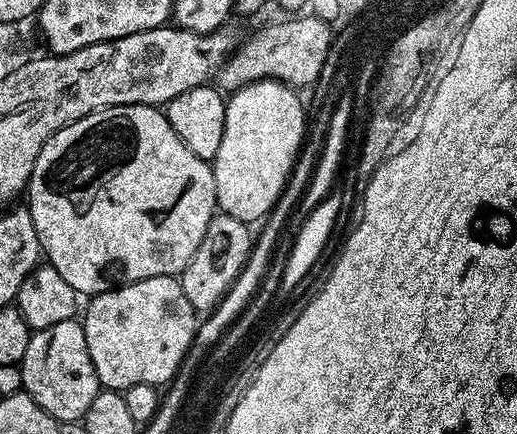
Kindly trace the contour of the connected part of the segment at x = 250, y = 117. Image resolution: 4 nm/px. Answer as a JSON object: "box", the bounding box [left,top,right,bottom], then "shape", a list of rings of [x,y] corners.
{"box":[213,80,308,221],"shape":[[[258,80],[230,93],[225,134],[221,134],[221,146],[217,146],[213,161],[215,203],[222,215],[262,221],[275,206],[291,176],[308,127],[305,100],[299,96],[296,89],[280,80]]]}

